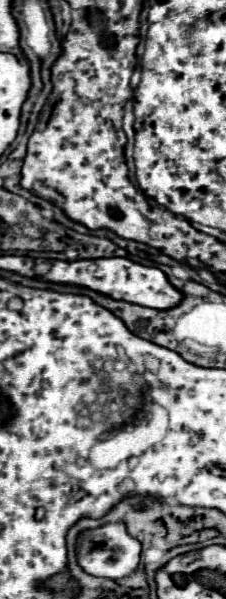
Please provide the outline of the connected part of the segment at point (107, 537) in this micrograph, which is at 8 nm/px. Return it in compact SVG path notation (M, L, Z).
M123 522L107 523L97 530L83 532L79 544L91 540L91 558L79 558L87 574L105 578L131 576L141 560L141 542L131 538Z

